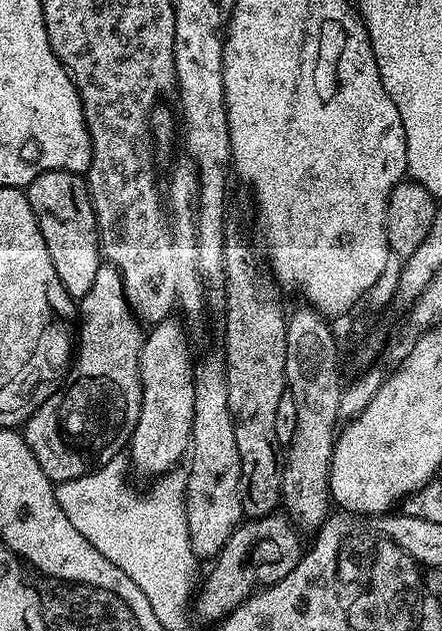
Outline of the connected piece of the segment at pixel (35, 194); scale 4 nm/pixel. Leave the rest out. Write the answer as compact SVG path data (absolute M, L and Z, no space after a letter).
M51 170L39 174L26 187L26 193L40 225L42 240L46 240L46 248L50 248L50 260L54 260L54 272L58 272L62 288L66 288L73 300L84 298L102 265L100 233L96 231L96 213L87 181L81 175L65 170Z

